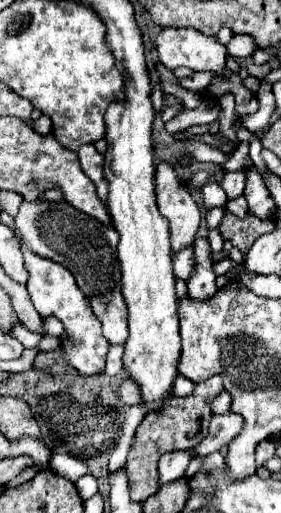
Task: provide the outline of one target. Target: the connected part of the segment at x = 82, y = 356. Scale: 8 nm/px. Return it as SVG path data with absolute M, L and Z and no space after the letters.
M24 244L21 248L25 268L29 274L26 287L31 294L31 302L35 306L35 310L41 316L57 316L65 328L65 336L61 338L63 360L85 378L101 376L105 370L105 356L107 356L107 350L111 344L109 344L109 340L105 340L105 336L101 332L101 322L93 314L89 300L77 288L75 278L71 276L71 272L67 268L63 268L61 264L57 264L53 260L35 256Z

